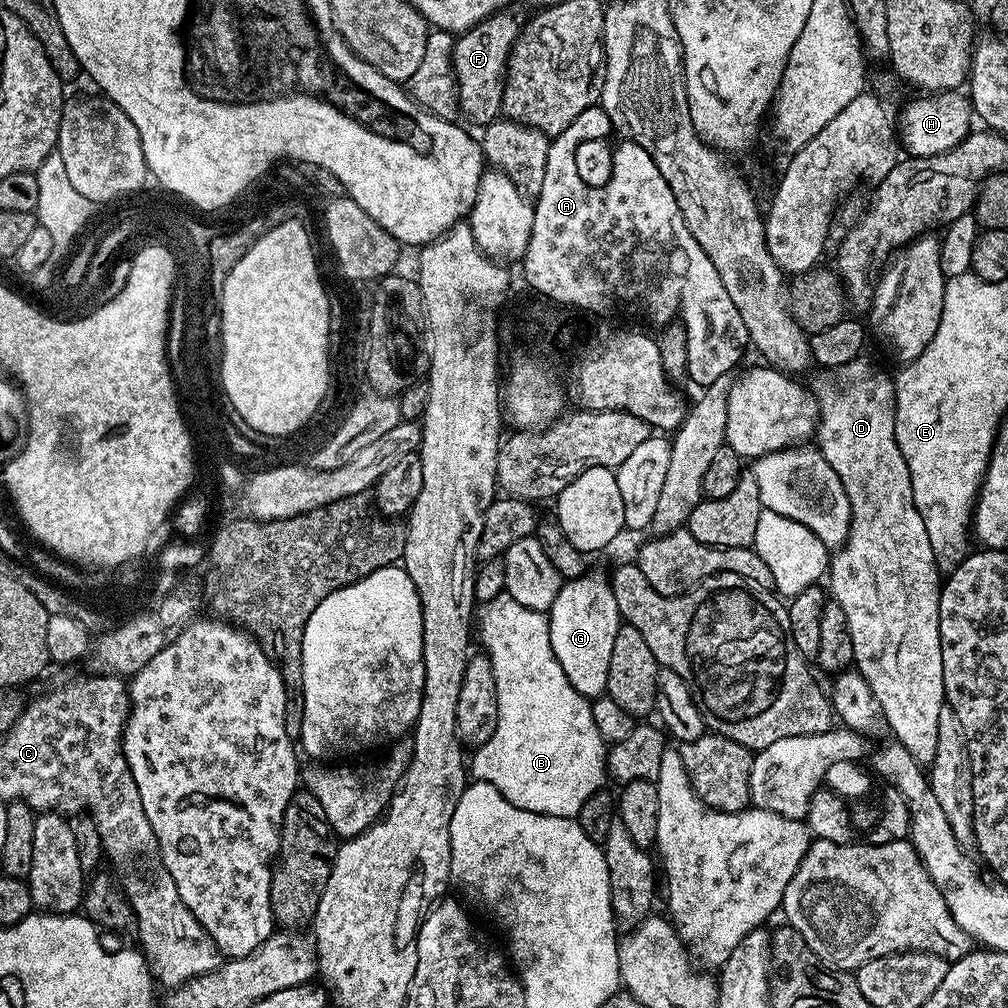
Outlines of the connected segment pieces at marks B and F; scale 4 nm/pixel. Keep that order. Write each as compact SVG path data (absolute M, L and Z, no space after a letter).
M502 594L496 600L483 605L482 611L478 616L478 636L480 632L480 640L484 643L483 651L492 662L492 673L496 679L496 701L498 702L498 718L496 719L496 727L492 729L490 735L483 741L484 744L476 752L476 757L471 757L470 772L472 772L477 781L484 781L493 784L497 790L518 808L525 808L527 812L538 812L546 816L567 816L575 817L580 811L580 807L584 805L590 797L595 796L600 784L606 777L606 745L603 738L598 734L598 730L594 726L594 718L592 717L592 705L590 700L583 696L582 693L576 691L571 682L567 680L566 674L559 665L558 658L555 657L554 650L551 648L550 630L548 629L548 617L543 612L535 612L526 606L522 606L518 602L514 602L514 598L510 598L507 594Z
M512 10L496 12L455 37L452 46L452 73L456 75L458 112L461 117L465 116L469 120L469 125L487 126L501 115L508 55L512 53L522 31L522 20L514 13Z

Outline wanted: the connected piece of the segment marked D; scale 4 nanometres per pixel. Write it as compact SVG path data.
M867 355L855 356L850 362L838 366L834 374L820 374L816 381L810 385L816 401L816 411L818 419L816 421L815 443L820 449L820 453L834 466L834 474L842 482L846 490L846 498L850 500L850 514L852 521L848 526L848 538L843 545L835 549L831 557L826 573L827 587L830 589L831 599L842 606L842 611L846 613L846 626L850 630L850 642L854 646L852 662L855 671L860 673L861 678L870 686L870 690L876 699L876 705L880 708L883 723L888 723L888 728L893 732L895 743L910 754L910 758L921 766L930 766L934 762L934 750L938 746L938 714L946 706L944 699L944 683L942 682L942 638L938 630L940 621L940 590L942 587L942 574L940 576L936 555L930 546L930 534L926 534L926 526L922 522L922 514L918 514L914 494L912 493L912 483L910 482L910 470L900 453L900 447L896 441L896 382L891 375L887 376L876 364L871 364L867 360Z

